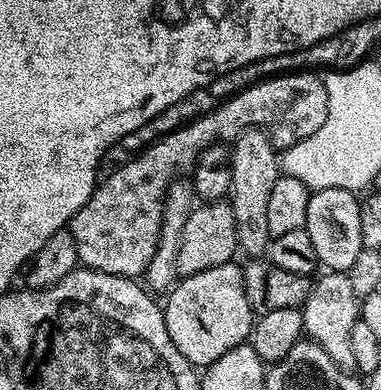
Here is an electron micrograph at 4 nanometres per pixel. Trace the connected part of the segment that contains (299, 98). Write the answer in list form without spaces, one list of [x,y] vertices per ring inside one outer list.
[[[290,72],[264,78],[235,97],[222,99],[213,112],[131,156],[113,176],[96,185],[81,212],[71,218],[69,229],[77,244],[80,263],[88,270],[122,278],[138,279],[146,275],[163,233],[163,212],[172,182],[194,167],[202,150],[234,140],[248,128],[266,132],[279,152],[313,136],[325,124],[325,116],[329,116],[329,96],[323,78],[315,74],[318,73]]]

